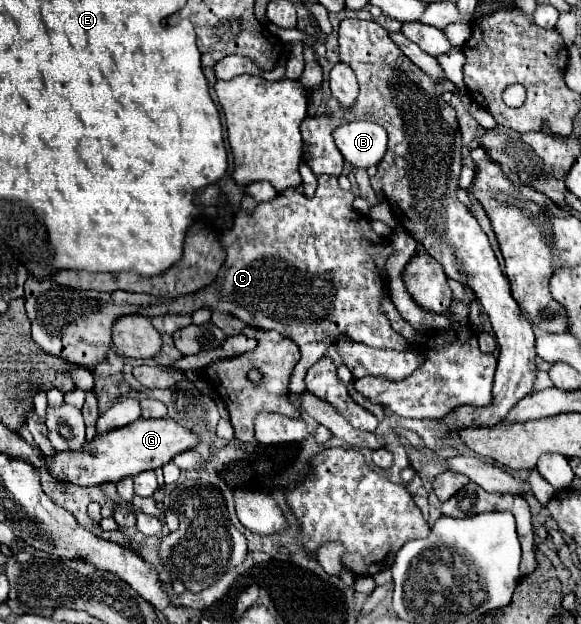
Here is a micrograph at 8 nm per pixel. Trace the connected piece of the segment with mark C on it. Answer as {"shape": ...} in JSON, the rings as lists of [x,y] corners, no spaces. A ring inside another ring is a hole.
{"shape":[[[321,175],[317,183],[317,193],[307,197],[297,189],[285,189],[275,199],[267,203],[259,203],[251,213],[239,211],[231,227],[225,229],[219,237],[221,247],[227,257],[219,271],[219,277],[205,289],[177,297],[177,299],[161,299],[153,295],[139,295],[127,291],[113,293],[97,293],[97,291],[61,291],[65,287],[53,281],[33,281],[25,283],[25,311],[31,321],[33,341],[47,353],[61,357],[69,363],[75,363],[85,369],[93,369],[107,359],[107,353],[113,345],[111,331],[119,317],[123,315],[193,315],[195,311],[209,307],[211,311],[221,311],[225,315],[235,315],[245,325],[263,331],[277,331],[283,337],[289,337],[301,349],[301,361],[293,369],[293,381],[289,385],[291,393],[305,391],[305,373],[307,369],[325,355],[325,349],[341,337],[349,337],[355,343],[365,343],[369,347],[379,349],[395,349],[405,351],[409,347],[407,339],[393,331],[391,321],[381,309],[381,301],[389,291],[389,273],[387,261],[395,255],[395,249],[389,239],[377,235],[371,227],[371,219],[353,209],[355,195],[351,191],[343,191],[333,175]]]}

